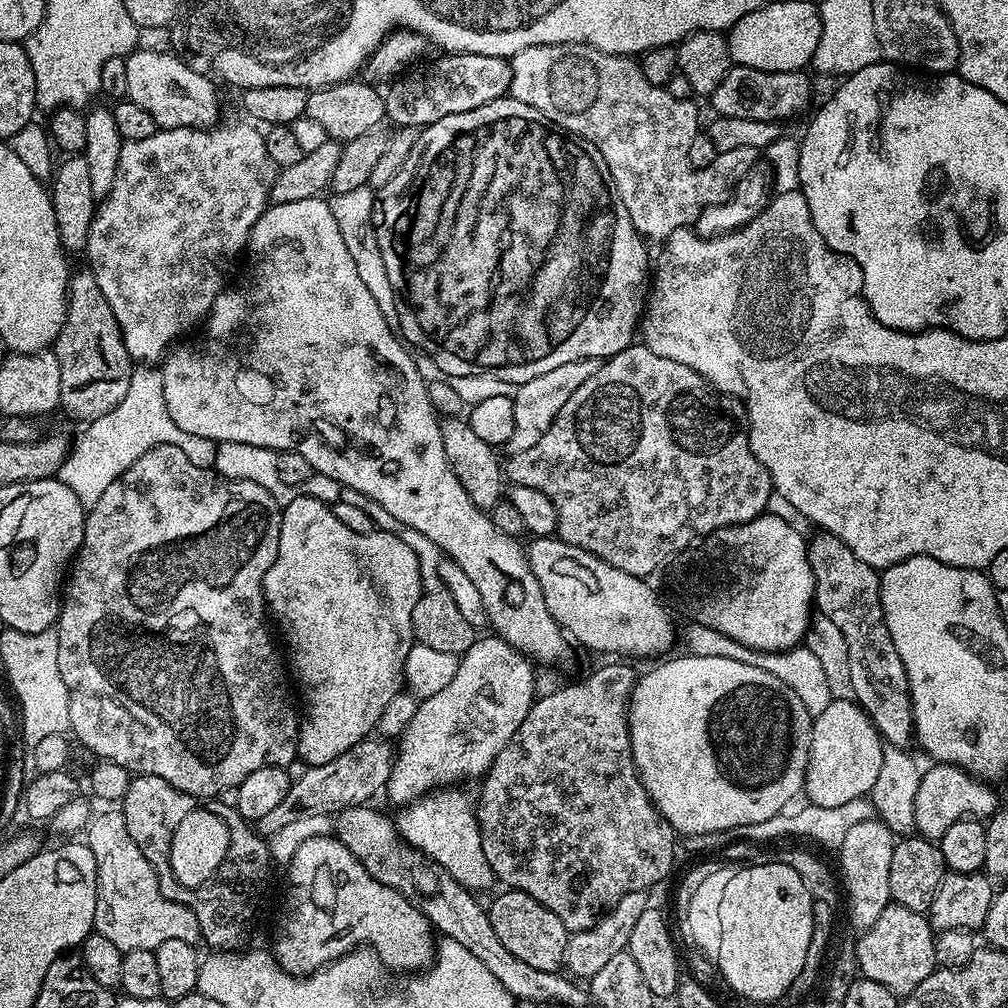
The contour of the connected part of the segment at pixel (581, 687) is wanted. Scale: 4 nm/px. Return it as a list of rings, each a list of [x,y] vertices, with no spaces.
[[[612,662],[616,664],[608,664],[605,668],[600,668],[597,672],[589,674],[585,680],[580,680],[577,684],[568,684],[565,688],[556,688],[553,692],[548,692],[541,695],[539,698],[533,700],[532,709],[526,714],[526,718],[522,718],[522,726],[518,726],[518,730],[514,730],[514,738],[510,738],[510,742],[506,742],[506,746],[502,746],[502,750],[498,754],[498,758],[494,758],[494,762],[489,766],[488,771],[482,777],[484,785],[480,788],[480,800],[478,796],[478,807],[476,809],[476,816],[480,822],[482,848],[486,854],[486,862],[492,867],[492,875],[497,881],[505,880],[509,889],[517,892],[525,892],[530,894],[530,898],[534,898],[538,902],[542,902],[542,906],[546,906],[546,910],[550,910],[554,914],[558,914],[558,918],[562,918],[562,922],[568,927],[569,933],[581,932],[590,926],[594,926],[600,921],[600,917],[604,913],[609,912],[618,901],[626,898],[626,894],[634,894],[635,892],[643,892],[645,890],[652,890],[659,880],[664,880],[672,872],[672,863],[676,860],[676,840],[678,841],[678,833],[672,829],[670,822],[664,815],[655,808],[652,804],[651,798],[648,796],[648,791],[644,788],[644,783],[640,780],[640,775],[636,769],[636,763],[632,757],[632,743],[630,742],[630,730],[628,729],[628,702],[632,699],[632,688],[637,682],[638,672],[631,668],[631,663],[628,662]]]

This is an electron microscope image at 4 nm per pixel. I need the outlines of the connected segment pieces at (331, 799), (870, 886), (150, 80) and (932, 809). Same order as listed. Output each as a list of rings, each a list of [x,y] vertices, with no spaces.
[[[369,738],[358,742],[346,754],[338,754],[334,762],[322,766],[308,766],[304,773],[292,781],[292,788],[282,798],[282,802],[265,817],[255,821],[254,827],[261,836],[273,838],[279,832],[287,830],[291,824],[300,824],[303,820],[312,820],[315,816],[328,816],[340,812],[343,808],[359,808],[367,805],[371,796],[385,791],[392,773],[394,748],[387,739]]]
[[[871,818],[854,824],[838,848],[839,875],[842,877],[843,891],[844,888],[848,891],[848,916],[856,930],[874,926],[878,914],[882,914],[882,910],[891,901],[890,860],[893,858],[895,841],[895,835],[884,823],[878,818]]]
[[[144,46],[126,57],[127,99],[142,106],[142,110],[149,111],[157,129],[211,128],[221,116],[220,100],[212,85],[213,77],[208,76],[203,76],[198,69],[191,68],[186,61],[179,60],[168,52],[155,52]]]
[[[939,762],[929,763],[929,768],[925,767],[920,773],[918,782],[918,792],[914,794],[914,822],[915,831],[925,838],[939,838],[954,826],[954,822],[962,819],[987,821],[989,816],[1001,807],[1000,796],[995,792],[991,783],[978,780],[968,772],[963,772],[956,764],[942,764]]]

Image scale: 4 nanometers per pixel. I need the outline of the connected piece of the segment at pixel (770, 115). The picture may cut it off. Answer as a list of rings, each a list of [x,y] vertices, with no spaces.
[[[734,66],[710,98],[713,113],[726,118],[750,118],[754,122],[785,122],[812,100],[812,84],[804,75],[803,71],[767,72]]]

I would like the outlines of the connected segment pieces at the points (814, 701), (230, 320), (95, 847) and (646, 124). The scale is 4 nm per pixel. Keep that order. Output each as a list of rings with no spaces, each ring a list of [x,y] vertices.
[[[693,622],[685,632],[683,629],[682,644],[683,640],[683,651],[687,655],[734,658],[734,662],[746,662],[746,666],[758,666],[766,670],[766,674],[774,674],[774,678],[778,678],[784,685],[790,686],[794,694],[798,694],[802,706],[806,706],[806,710],[814,718],[822,714],[822,710],[826,710],[826,706],[830,706],[830,702],[834,699],[830,682],[826,682],[826,674],[822,671],[822,662],[806,646],[787,648],[784,652],[754,650],[750,646],[742,646],[734,642],[734,638],[726,638],[726,634],[722,634],[717,628],[711,628],[699,622]]]
[[[315,196],[302,198],[302,202],[272,204],[265,208],[248,239],[246,260],[247,256],[252,263],[252,277],[241,288],[229,287],[216,296],[206,327],[203,329],[204,336],[208,340],[200,340],[197,344],[177,343],[162,361],[162,367],[159,369],[160,386],[166,398],[166,410],[170,410],[170,418],[174,418],[178,430],[186,430],[186,434],[198,434],[202,438],[210,438],[217,442],[222,440],[246,442],[250,446],[271,448],[275,453],[302,454],[302,458],[310,462],[313,473],[320,475],[321,472],[326,479],[333,480],[334,483],[341,484],[342,487],[349,488],[360,496],[365,496],[360,497],[365,501],[373,500],[386,515],[393,516],[398,523],[405,524],[408,528],[413,528],[430,543],[437,544],[445,552],[443,555],[447,559],[462,566],[462,574],[470,577],[470,582],[474,582],[474,587],[482,598],[482,606],[488,615],[491,631],[501,640],[505,640],[511,648],[516,648],[524,656],[531,658],[537,665],[558,663],[567,654],[570,640],[560,623],[552,617],[550,610],[546,610],[546,598],[542,598],[542,586],[538,586],[538,578],[534,578],[528,565],[525,545],[523,543],[520,545],[519,539],[502,534],[502,530],[494,526],[491,515],[485,509],[474,506],[474,502],[470,502],[470,494],[462,490],[462,482],[458,482],[446,458],[446,450],[442,450],[440,420],[438,413],[432,409],[428,397],[428,384],[424,376],[418,374],[413,353],[398,339],[393,325],[388,324],[386,318],[382,318],[378,302],[374,302],[369,288],[362,283],[362,277],[358,275],[358,266],[354,266],[354,258],[350,258],[350,250],[346,250],[346,242],[338,230],[338,222],[334,222],[331,203],[327,199]]]
[[[123,811],[93,815],[86,829],[86,843],[96,863],[95,931],[110,938],[121,953],[155,950],[162,942],[170,942],[170,938],[191,944],[200,940],[198,918],[189,908],[162,894],[156,871],[142,858],[142,850],[126,831]]]
[[[543,44],[542,46],[530,46],[526,50],[522,50],[518,55],[511,57],[510,63],[512,65],[512,81],[508,90],[511,99],[526,102],[526,106],[534,106],[534,110],[542,110],[542,114],[546,114],[546,118],[550,118],[559,128],[564,129],[565,132],[572,132],[575,136],[580,136],[584,141],[596,147],[600,156],[606,158],[606,166],[610,170],[610,174],[614,178],[614,186],[626,206],[626,214],[630,214],[636,231],[649,241],[663,242],[667,240],[670,234],[674,234],[674,230],[689,227],[704,208],[726,203],[732,196],[738,182],[746,177],[750,165],[750,158],[748,158],[750,152],[746,148],[737,152],[721,152],[717,155],[716,161],[705,168],[692,167],[690,142],[694,142],[699,129],[696,127],[700,124],[700,116],[696,113],[695,103],[692,100],[674,98],[674,94],[670,94],[667,87],[659,88],[654,86],[654,82],[646,82],[639,63],[631,56],[615,56],[609,52],[592,48],[589,44]]]

